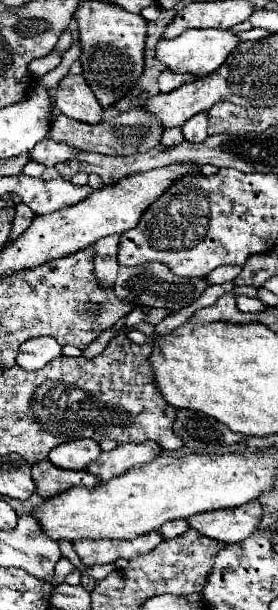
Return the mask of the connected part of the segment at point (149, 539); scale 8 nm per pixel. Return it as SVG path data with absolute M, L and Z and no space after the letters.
M148 532L146 536L138 536L138 540L78 540L74 542L74 550L86 566L92 564L108 564L118 558L134 558L154 550L162 542L162 534Z

